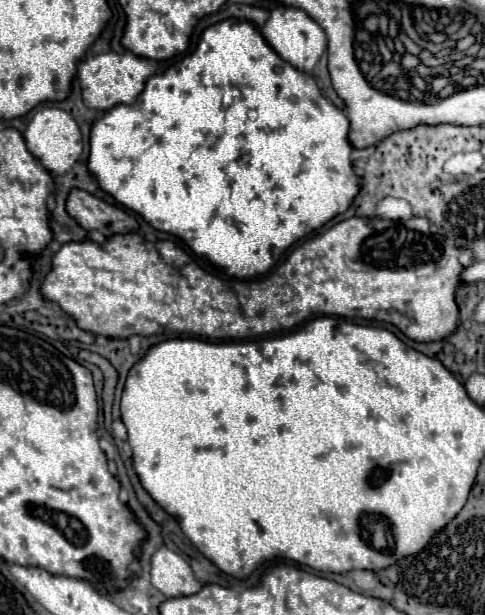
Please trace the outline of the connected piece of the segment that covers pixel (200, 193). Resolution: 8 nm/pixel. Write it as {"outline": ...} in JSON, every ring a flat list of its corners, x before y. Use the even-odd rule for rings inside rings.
{"outline":[[225,19,221,23,207,27,201,33,199,43,191,55,173,63,163,73,151,75,145,81,145,89,137,95,135,103,115,105,113,109,105,111,105,115,99,121,93,123,87,169,97,179,99,187,105,193,109,193,123,207,139,213,151,227,181,239,195,255,205,255,213,265,225,269,227,275,245,279,245,277,269,273,293,243,297,243,299,239,303,239,305,235,319,229,335,215,341,215,351,207,355,193,359,193,359,177,353,173,353,165,351,165,353,147,347,141,347,133,349,133,349,121,345,113,321,95,311,75,285,63,267,45,267,41,263,41,263,35,255,25,239,19],[275,67,281,67,281,73,275,73]]}

